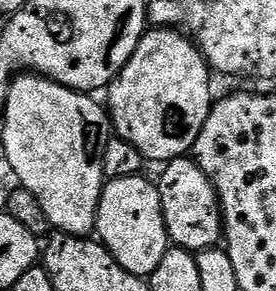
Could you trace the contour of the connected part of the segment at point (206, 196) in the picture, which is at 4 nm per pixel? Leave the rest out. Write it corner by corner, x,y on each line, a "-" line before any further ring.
195,158
169,159
158,178
162,217
169,240
175,246
193,253
217,246
224,233
224,216
220,214
220,199
214,185
202,173

